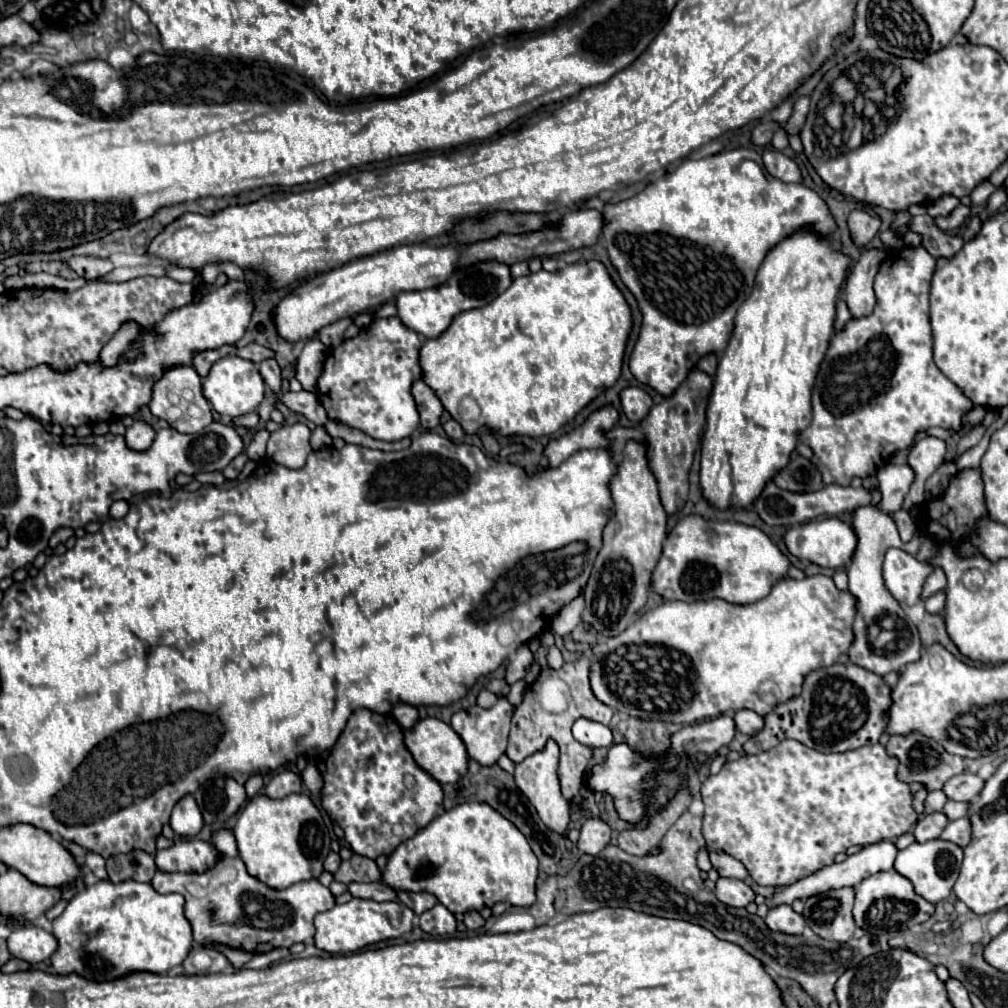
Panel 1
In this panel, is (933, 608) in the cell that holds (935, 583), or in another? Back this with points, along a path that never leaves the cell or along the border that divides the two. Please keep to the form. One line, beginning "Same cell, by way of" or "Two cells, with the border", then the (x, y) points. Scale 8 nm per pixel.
Two cells, with the border (923, 602), (926, 601), (929, 597), (931, 597), (931, 595), (935, 595), (936, 592), (946, 589)

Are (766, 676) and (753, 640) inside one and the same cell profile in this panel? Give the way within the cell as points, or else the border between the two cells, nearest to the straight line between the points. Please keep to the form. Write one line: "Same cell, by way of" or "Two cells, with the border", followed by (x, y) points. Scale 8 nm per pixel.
Same cell, by way of (762, 658)

